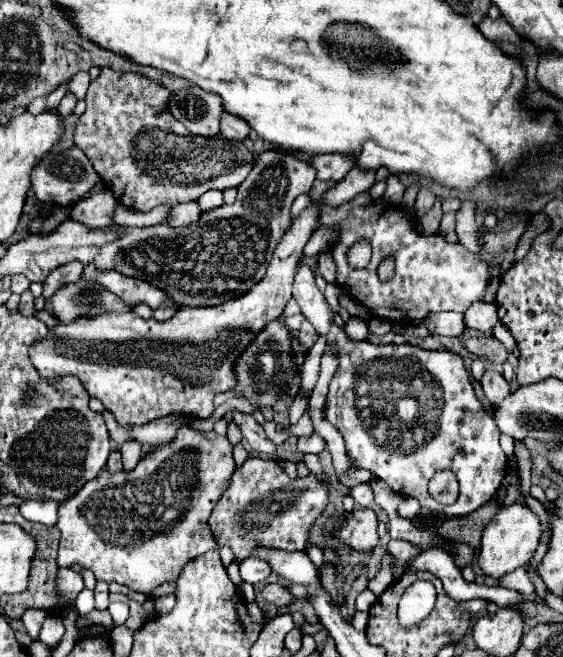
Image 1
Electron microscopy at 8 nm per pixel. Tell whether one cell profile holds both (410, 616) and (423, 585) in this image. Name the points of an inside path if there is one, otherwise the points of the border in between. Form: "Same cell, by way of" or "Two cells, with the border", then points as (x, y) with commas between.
Same cell, by way of (421, 602)

